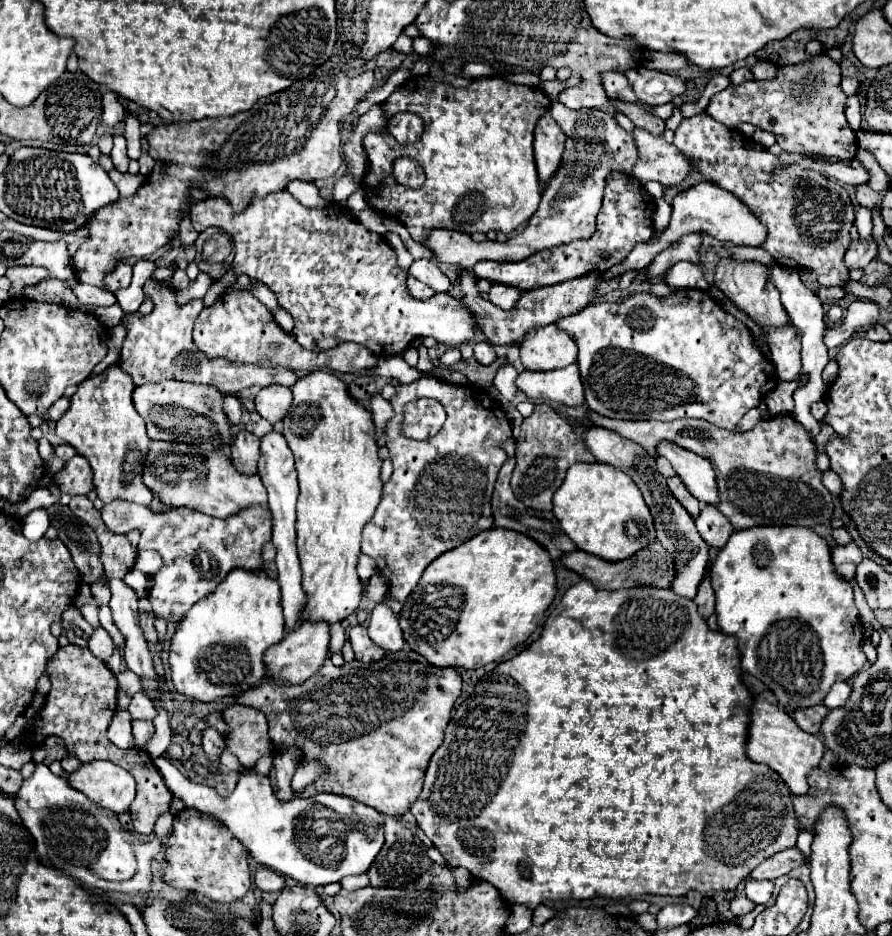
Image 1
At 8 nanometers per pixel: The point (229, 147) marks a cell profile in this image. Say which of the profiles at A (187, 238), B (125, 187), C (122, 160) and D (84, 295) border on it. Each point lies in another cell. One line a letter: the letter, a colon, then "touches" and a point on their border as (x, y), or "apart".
A: touches (179, 224)
B: touches (135, 191)
C: apart
D: touches (88, 283)

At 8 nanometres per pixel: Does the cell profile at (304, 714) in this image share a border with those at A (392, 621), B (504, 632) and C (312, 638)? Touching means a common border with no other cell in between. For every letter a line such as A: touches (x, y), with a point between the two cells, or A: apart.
A: touches (396, 651)
B: touches (429, 661)
C: touches (298, 682)

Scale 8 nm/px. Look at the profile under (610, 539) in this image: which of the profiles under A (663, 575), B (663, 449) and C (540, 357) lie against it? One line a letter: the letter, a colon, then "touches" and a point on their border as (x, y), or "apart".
A: touches (615, 560)
B: apart
C: apart

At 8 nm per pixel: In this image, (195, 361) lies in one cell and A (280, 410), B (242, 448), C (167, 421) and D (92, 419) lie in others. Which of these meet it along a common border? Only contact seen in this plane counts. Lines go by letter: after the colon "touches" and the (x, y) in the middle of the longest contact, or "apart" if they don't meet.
A: touches (276, 383)
B: apart
C: touches (184, 381)
D: touches (128, 373)

